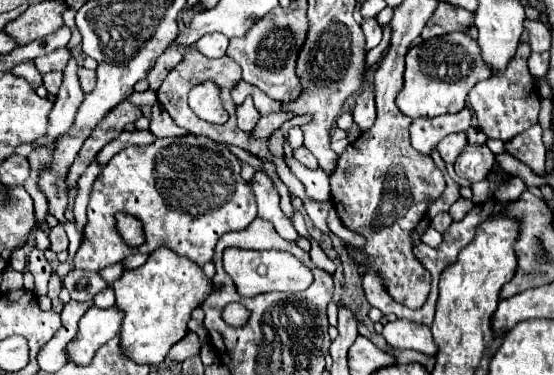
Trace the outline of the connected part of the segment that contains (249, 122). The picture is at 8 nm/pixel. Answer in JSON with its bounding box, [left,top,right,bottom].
[236,98,260,132]

